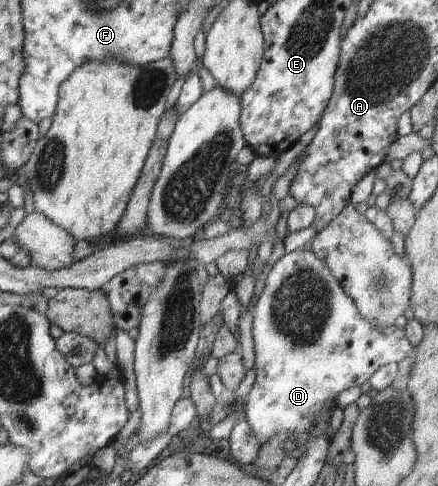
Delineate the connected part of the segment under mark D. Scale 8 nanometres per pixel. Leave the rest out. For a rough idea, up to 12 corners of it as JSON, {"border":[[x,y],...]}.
{"border":[[312,250],[251,314],[260,445],[415,353]]}

